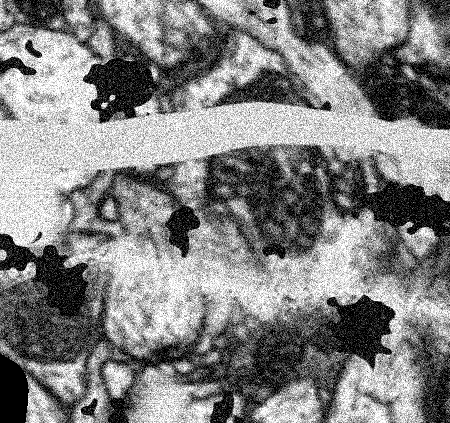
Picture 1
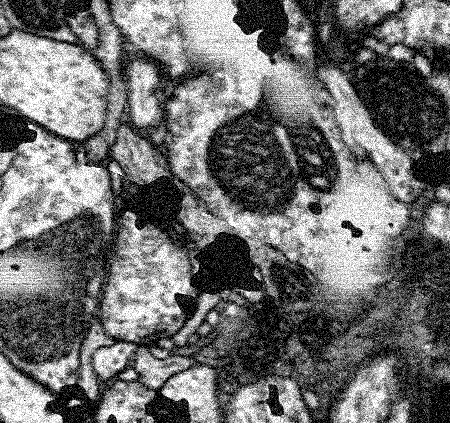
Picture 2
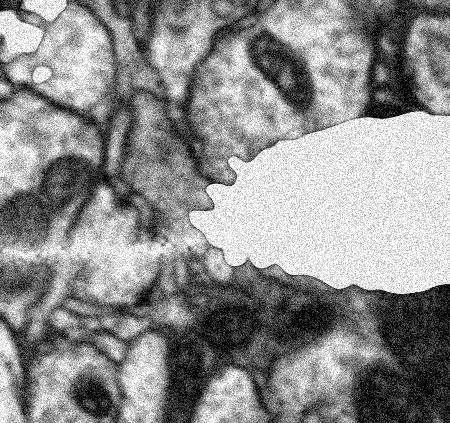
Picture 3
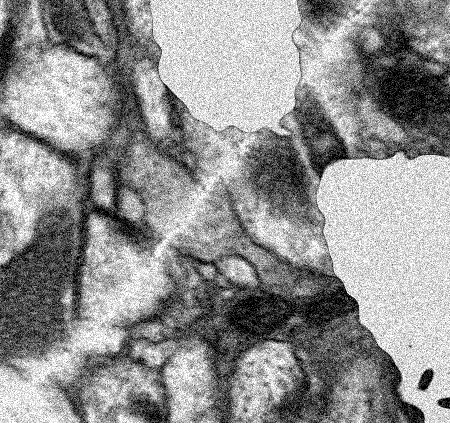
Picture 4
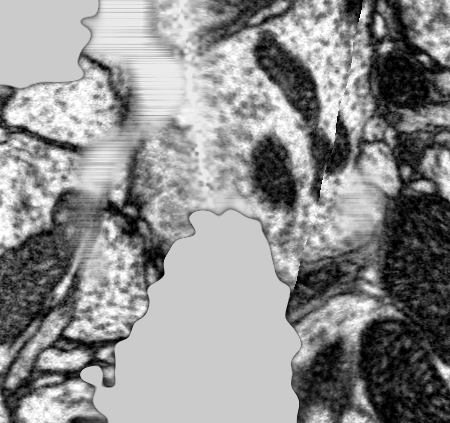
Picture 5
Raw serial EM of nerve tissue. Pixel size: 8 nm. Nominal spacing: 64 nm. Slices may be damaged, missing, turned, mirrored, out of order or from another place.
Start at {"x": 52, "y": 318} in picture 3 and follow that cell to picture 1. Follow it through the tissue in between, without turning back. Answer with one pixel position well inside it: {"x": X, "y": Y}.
{"x": 117, "y": 376}

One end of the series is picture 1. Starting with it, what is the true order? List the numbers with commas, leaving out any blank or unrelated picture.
1, 2, 4, 5, 3

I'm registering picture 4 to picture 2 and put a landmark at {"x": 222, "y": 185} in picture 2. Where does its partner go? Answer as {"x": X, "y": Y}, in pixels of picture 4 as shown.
{"x": 247, "y": 182}

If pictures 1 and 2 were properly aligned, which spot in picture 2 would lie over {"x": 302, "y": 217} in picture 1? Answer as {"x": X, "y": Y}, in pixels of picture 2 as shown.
{"x": 275, "y": 192}

